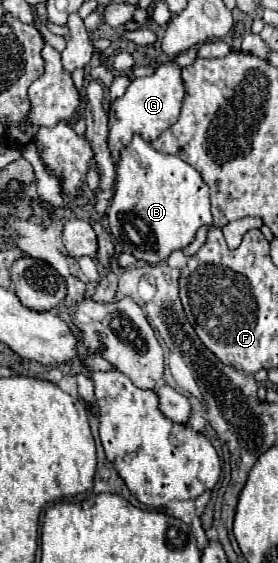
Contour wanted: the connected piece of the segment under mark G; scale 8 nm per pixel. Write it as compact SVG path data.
M168 61L156 69L154 75L134 79L126 93L108 107L108 149L114 159L118 159L120 151L130 145L134 131L144 141L154 141L162 131L172 127L178 121L180 107L184 99L184 83L182 83L182 67L174 61Z

